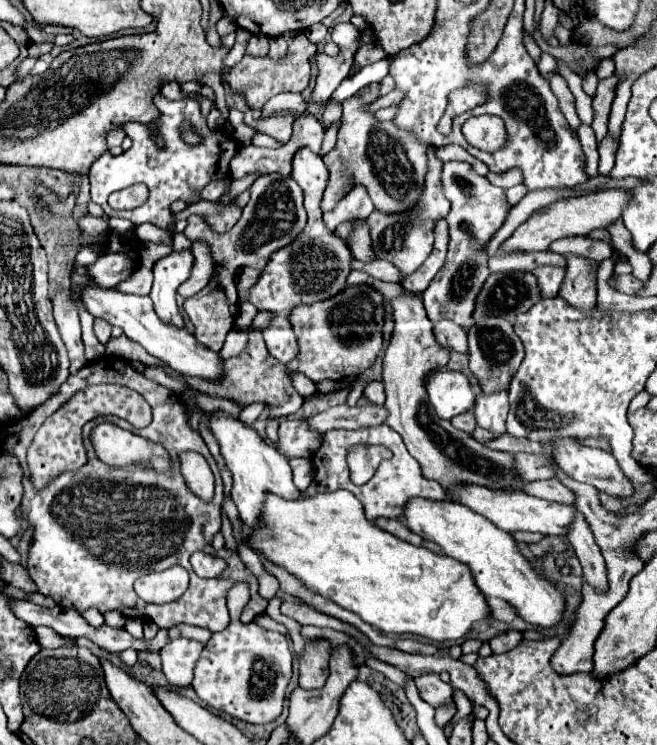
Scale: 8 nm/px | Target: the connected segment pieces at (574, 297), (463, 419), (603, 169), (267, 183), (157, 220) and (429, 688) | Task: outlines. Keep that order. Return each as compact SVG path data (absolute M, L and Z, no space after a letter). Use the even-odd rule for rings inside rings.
M567 257L567 263L569 267L563 287L559 289L559 297L581 311L591 311L597 303L597 269L593 269L587 259L579 257Z
M463 413L463 415L459 415L459 417L453 417L451 423L453 423L453 427L457 427L457 429L469 433L469 435L471 435L473 429L475 429L475 417L473 417L473 413Z
M605 135L605 139L599 143L599 155L601 155L599 173L601 175L607 175L613 169L613 165L615 165L615 153L617 153L615 139L611 139L611 135Z
M277 173L261 175L251 185L251 199L243 207L241 219L235 227L223 235L215 235L201 217L189 217L187 229L183 231L189 241L203 241L209 245L215 271L209 279L209 285L201 289L197 295L185 299L183 309L189 315L191 323L195 325L195 339L207 345L211 351L221 351L225 343L225 335L233 329L235 311L237 311L237 287L235 287L235 273L239 267L253 267L263 269L269 261L269 255L285 245L289 245L305 227L307 215L303 209L303 191L291 179Z
M155 95L153 99L155 107L161 113L159 119L159 133L165 141L165 147L153 147L153 139L149 135L149 127L141 125L141 123L125 123L123 131L127 133L127 137L133 141L129 151L123 151L121 155L113 157L113 159L101 159L93 163L91 171L89 171L89 181L91 181L91 199L103 207L107 217L123 217L129 219L133 225L141 225L141 223L151 223L159 229L169 229L175 221L175 215L171 211L171 203L173 201L185 201L189 205L199 203L201 201L201 191L205 185L209 185L211 181L231 181L231 171L229 171L229 161L235 157L235 151L239 151L237 141L233 137L229 137L225 131L215 131L207 127L207 119L201 117L201 109L199 103L193 99L181 99L181 101L171 101L165 99L163 95ZM183 121L191 121L195 131L203 137L201 145L187 145L183 143L181 135L179 135L179 127ZM227 153L227 163L221 163L223 155ZM137 183L145 183L149 189L149 197L141 207L135 207L131 211L115 211L109 207L107 197L115 191L121 191L129 185L137 185Z
M421 675L413 679L417 685L417 691L423 701L427 701L431 707L439 707L453 701L453 687L449 683L443 683L439 675Z

